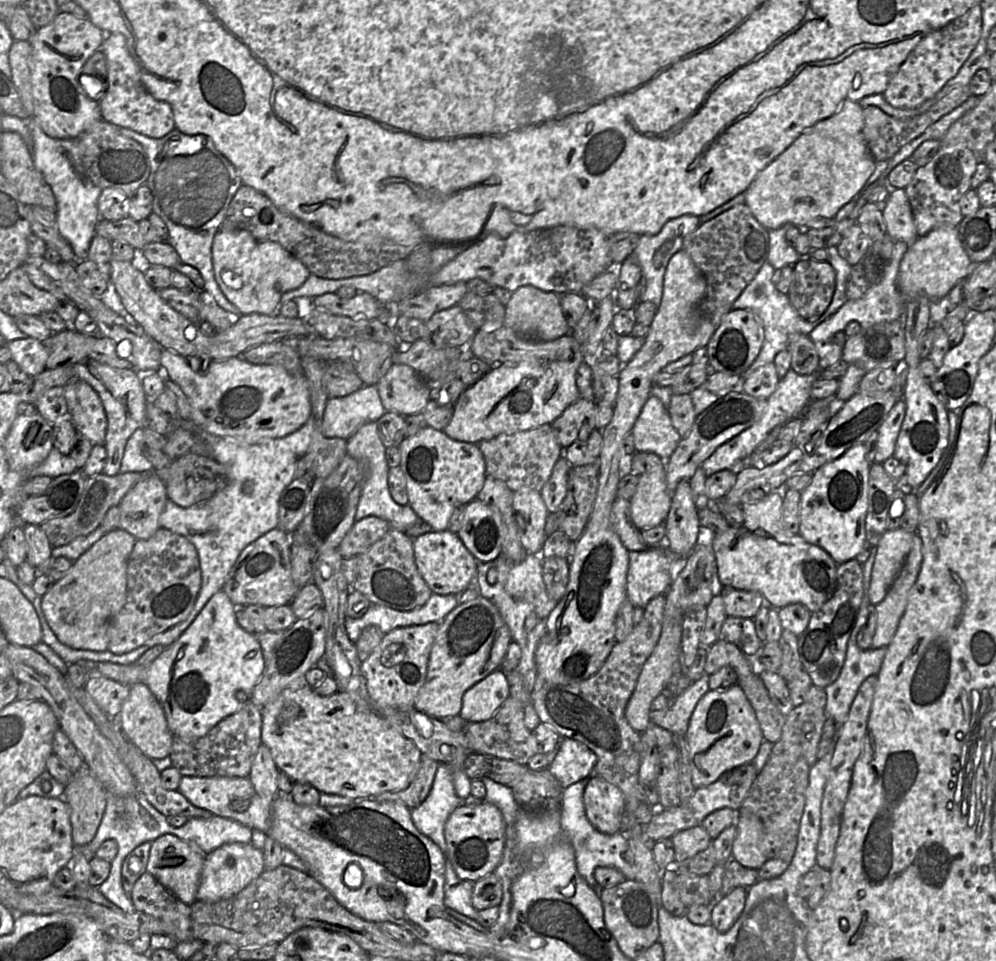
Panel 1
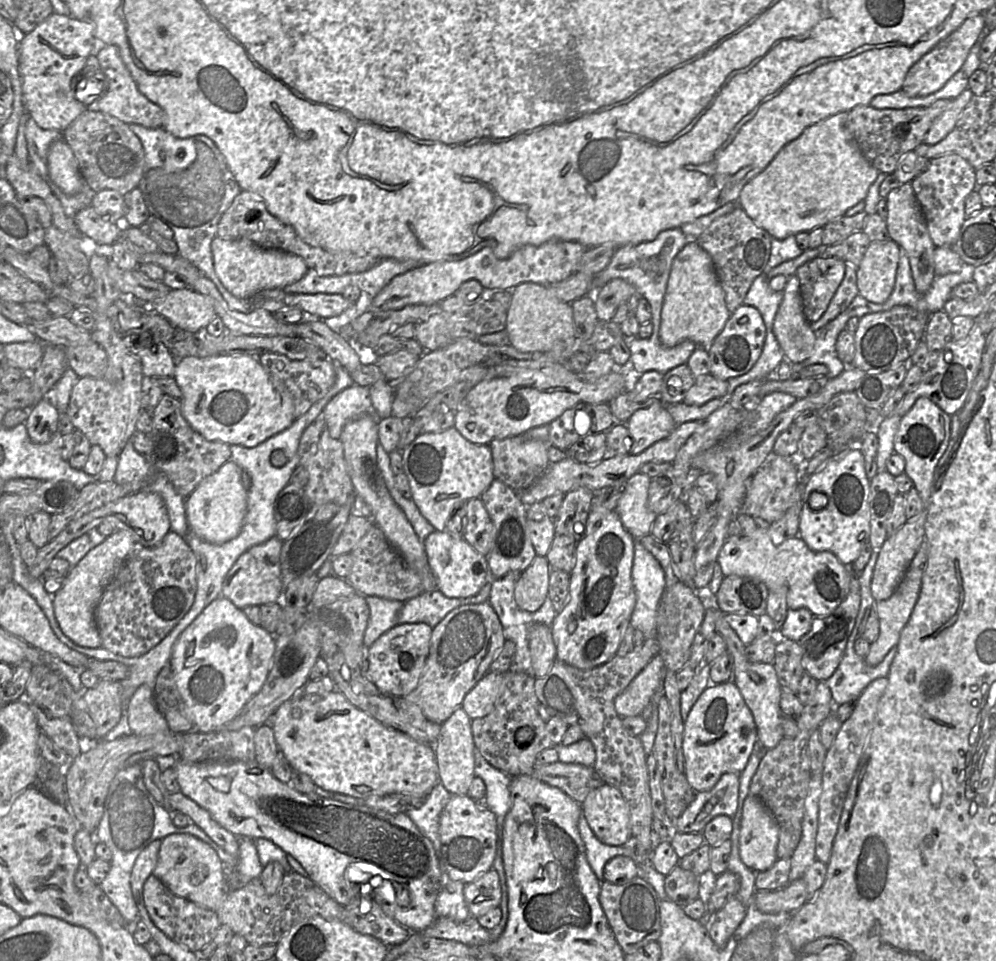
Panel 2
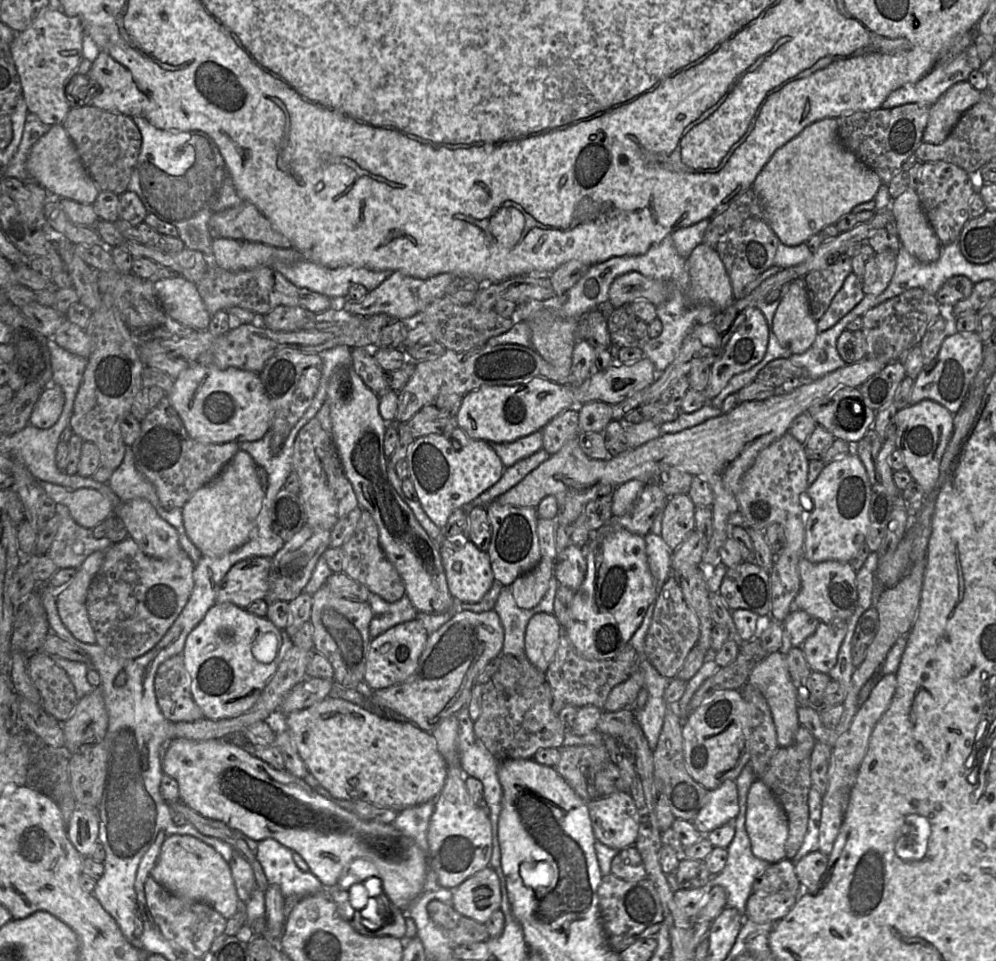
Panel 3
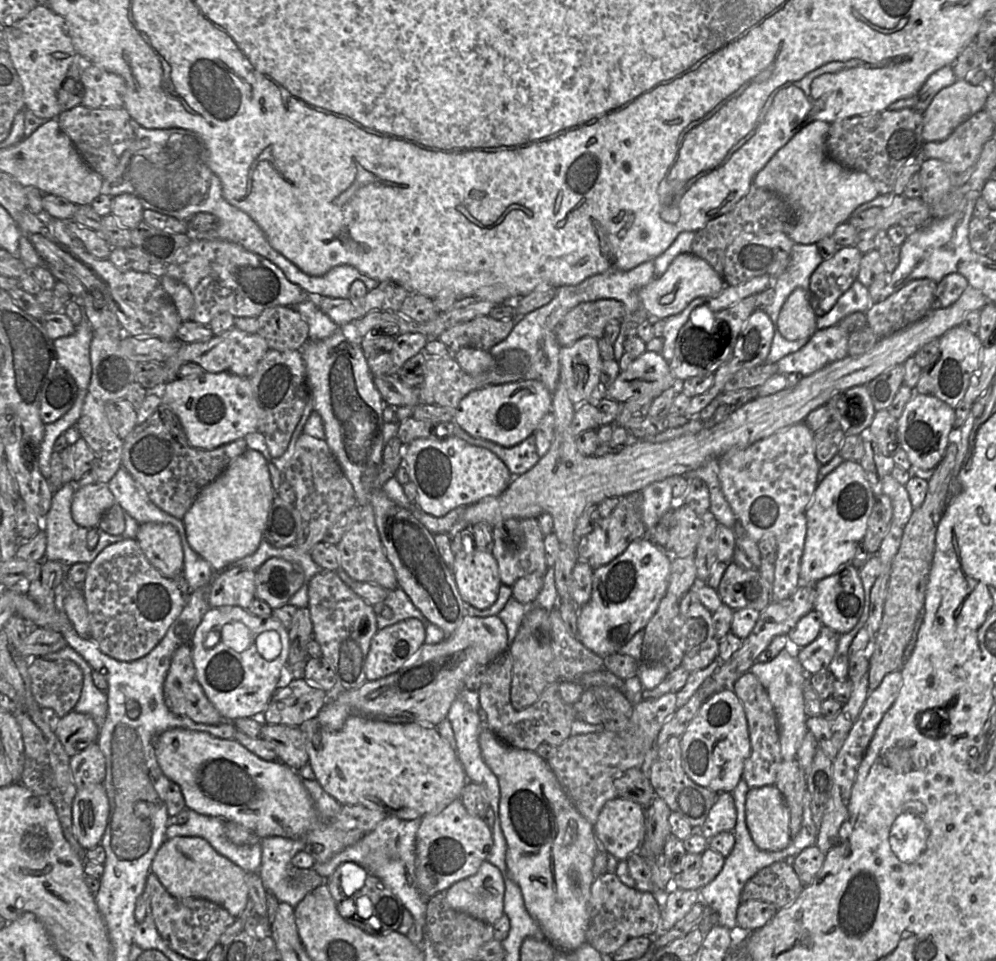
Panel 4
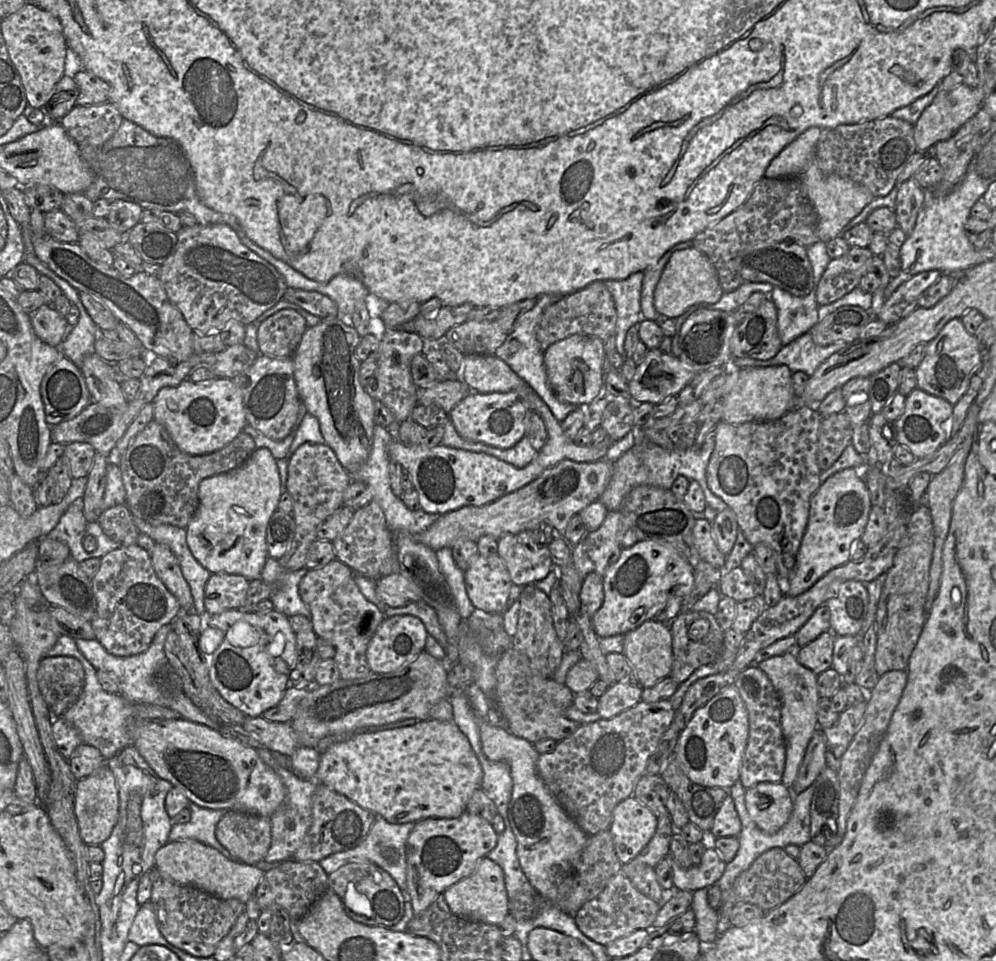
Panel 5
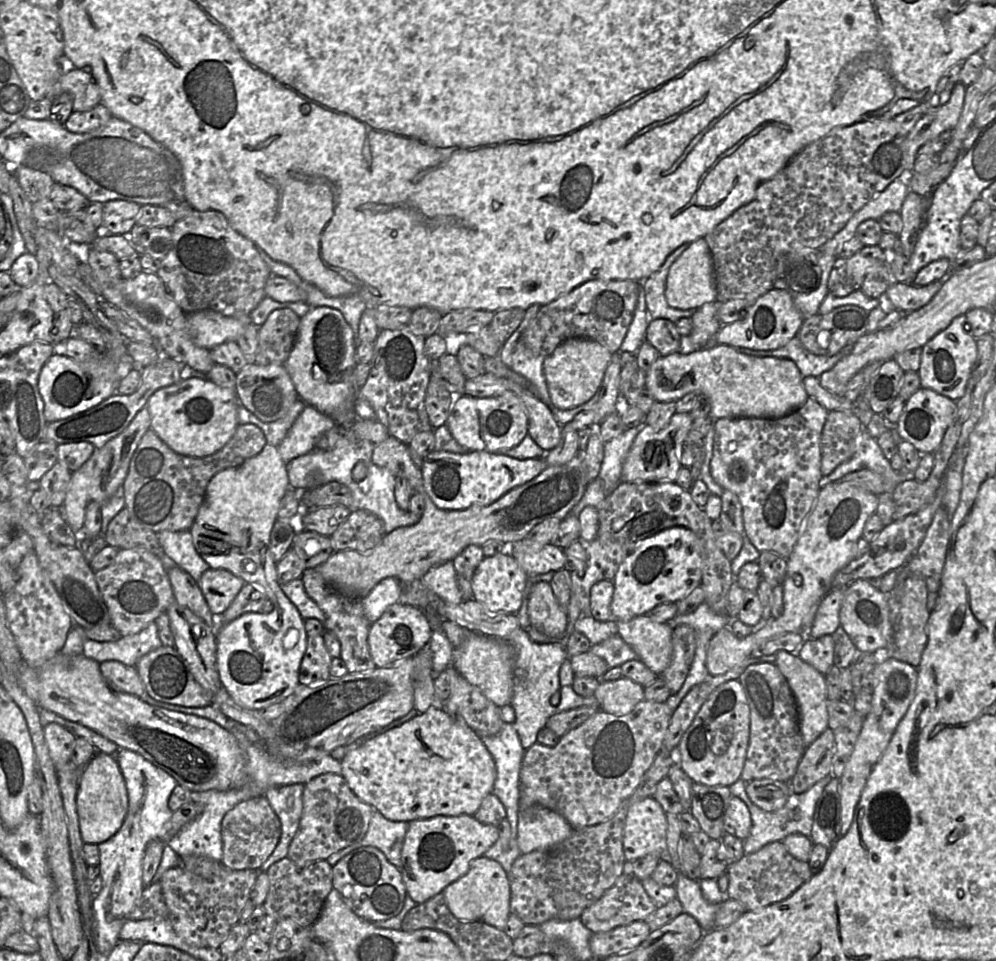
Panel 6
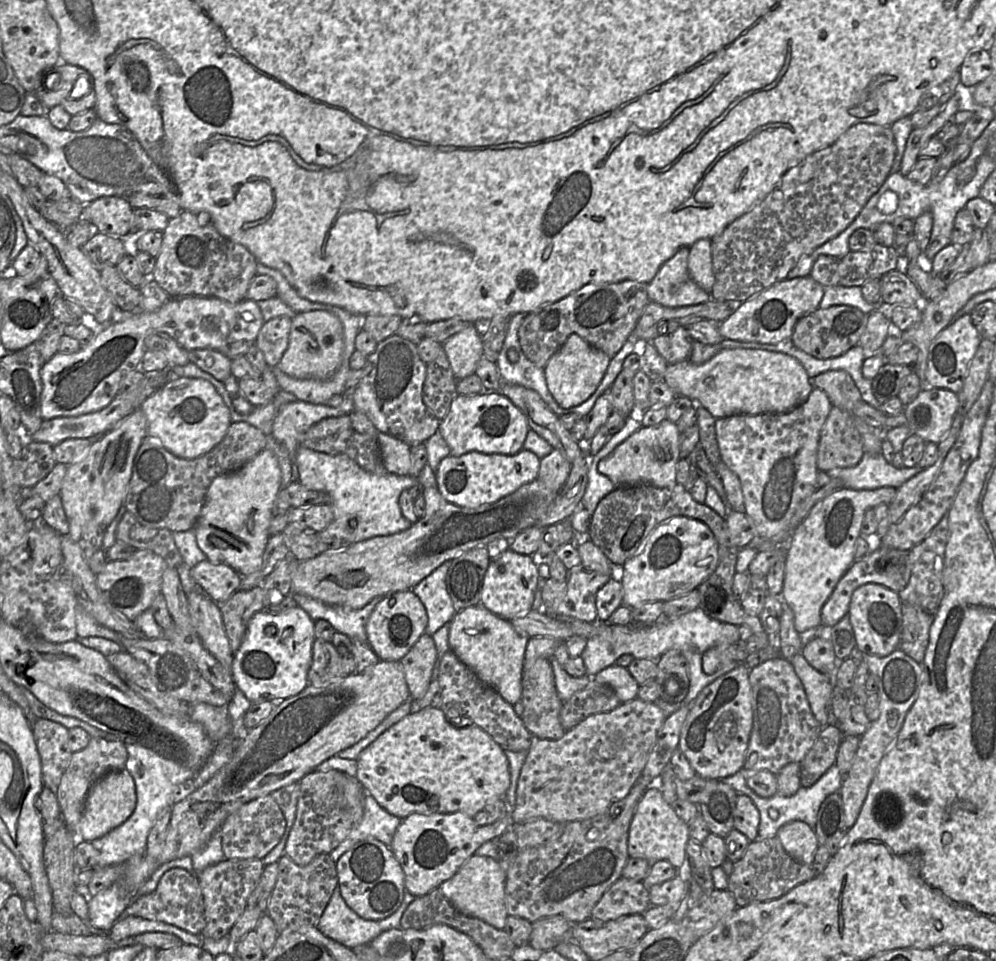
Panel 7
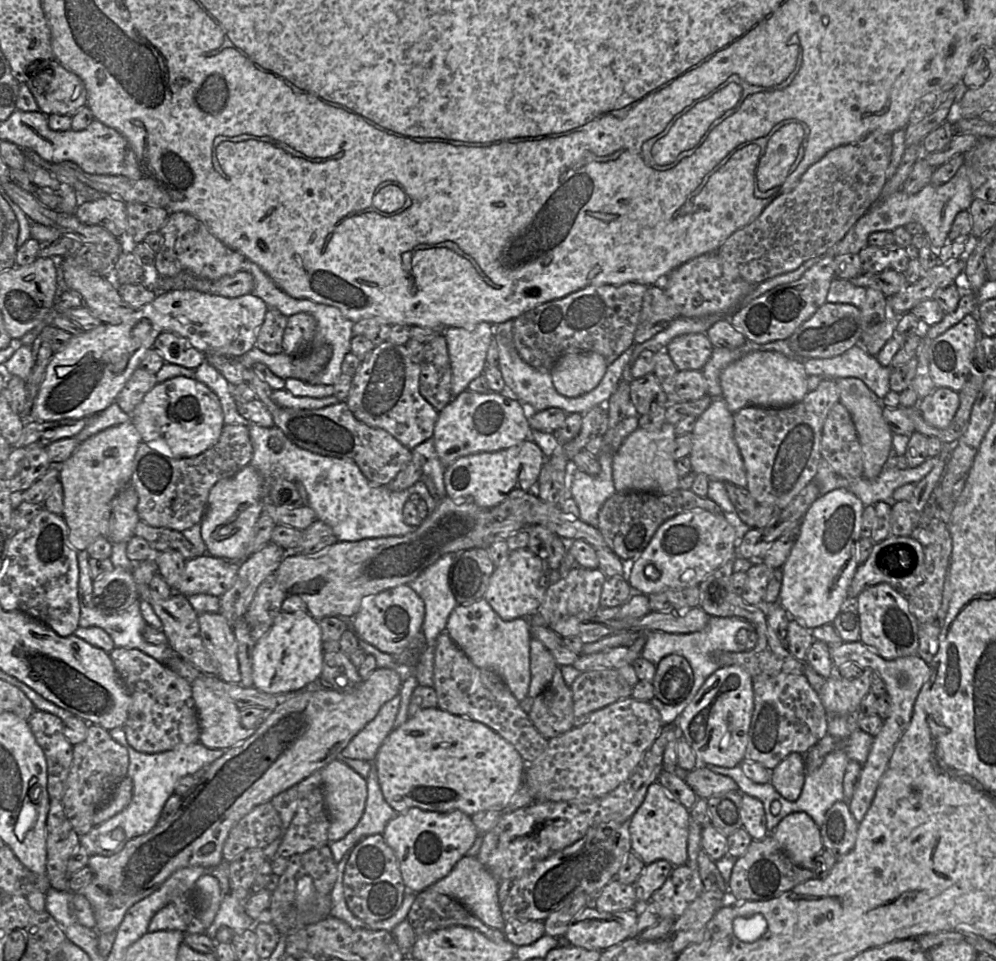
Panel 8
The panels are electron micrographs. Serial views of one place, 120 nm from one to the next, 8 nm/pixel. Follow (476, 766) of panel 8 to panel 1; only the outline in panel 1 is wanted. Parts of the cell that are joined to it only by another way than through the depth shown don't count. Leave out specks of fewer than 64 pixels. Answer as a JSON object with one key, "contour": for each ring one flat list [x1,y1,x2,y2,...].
{"contour":[[304,682,286,688,276,699,261,709,261,741,271,752,279,769,294,781,310,784,320,793,351,799,367,799,384,792,407,788,416,777,422,753,396,727,363,700,354,700,344,691,321,696]]}

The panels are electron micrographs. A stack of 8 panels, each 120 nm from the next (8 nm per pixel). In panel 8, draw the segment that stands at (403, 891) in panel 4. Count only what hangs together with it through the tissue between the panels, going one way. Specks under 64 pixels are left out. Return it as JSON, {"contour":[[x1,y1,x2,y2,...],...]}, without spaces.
{"contour":[[373,762,366,781,367,798,362,817,344,838,329,844,336,863,339,863,343,856,361,840,374,834,383,834,387,823,398,814,383,796]]}

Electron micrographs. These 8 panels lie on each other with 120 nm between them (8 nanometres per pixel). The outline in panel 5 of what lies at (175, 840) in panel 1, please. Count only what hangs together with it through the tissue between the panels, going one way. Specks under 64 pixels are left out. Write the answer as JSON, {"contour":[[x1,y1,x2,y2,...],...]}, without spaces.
{"contour":[[194,839,165,844,155,855,155,868,175,883,194,886,224,900,237,899,244,904,254,896,264,876,264,872,256,865,228,859,215,848]]}

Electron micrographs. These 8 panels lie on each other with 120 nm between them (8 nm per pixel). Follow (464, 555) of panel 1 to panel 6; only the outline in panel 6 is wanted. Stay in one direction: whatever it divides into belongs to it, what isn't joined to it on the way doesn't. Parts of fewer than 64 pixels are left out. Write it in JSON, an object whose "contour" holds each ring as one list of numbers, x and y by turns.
{"contour":[[509,551,497,553,492,557,484,557,473,574,473,599,481,603,489,613,500,613,492,615,516,614,522,604,527,580,528,575]]}

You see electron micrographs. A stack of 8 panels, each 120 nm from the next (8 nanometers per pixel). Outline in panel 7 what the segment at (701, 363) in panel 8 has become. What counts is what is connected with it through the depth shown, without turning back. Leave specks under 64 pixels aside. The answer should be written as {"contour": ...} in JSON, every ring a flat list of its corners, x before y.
{"contour":[[678,326,674,331,667,331,653,339,652,344,668,364,690,360,694,339,689,334,687,327]]}

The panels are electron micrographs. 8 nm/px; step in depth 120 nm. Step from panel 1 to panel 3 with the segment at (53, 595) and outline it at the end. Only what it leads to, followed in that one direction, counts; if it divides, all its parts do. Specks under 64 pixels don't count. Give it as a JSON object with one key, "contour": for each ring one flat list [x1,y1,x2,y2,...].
{"contour":[[105,551,90,554,77,569,73,580,57,591,56,595,57,610,62,623,76,639,87,644,96,643,86,607,87,594,104,556]]}

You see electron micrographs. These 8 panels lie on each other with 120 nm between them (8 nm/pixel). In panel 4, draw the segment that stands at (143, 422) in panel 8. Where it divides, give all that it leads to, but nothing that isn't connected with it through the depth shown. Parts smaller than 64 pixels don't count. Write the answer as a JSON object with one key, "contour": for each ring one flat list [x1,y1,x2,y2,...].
{"contour":[[205,371,199,376,177,378,165,384,160,397,178,416,187,441,194,448,212,450,258,431,256,403,249,378]]}

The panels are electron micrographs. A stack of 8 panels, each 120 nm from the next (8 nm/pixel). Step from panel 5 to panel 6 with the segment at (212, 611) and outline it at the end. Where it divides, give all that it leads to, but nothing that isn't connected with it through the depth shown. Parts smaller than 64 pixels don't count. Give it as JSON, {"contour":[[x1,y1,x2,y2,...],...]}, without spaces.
{"contour":[[207,569,198,581,213,615,222,615,238,595,245,581,225,569]]}

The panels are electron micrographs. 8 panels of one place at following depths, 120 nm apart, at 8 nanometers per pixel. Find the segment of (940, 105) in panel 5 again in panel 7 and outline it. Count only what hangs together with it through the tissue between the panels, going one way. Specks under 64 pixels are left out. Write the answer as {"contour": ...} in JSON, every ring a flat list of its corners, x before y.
{"contour":[[958,86,956,93,946,102,939,114,925,127,914,128,908,137,901,161,900,173,907,177,917,160,921,149,930,138,948,122,958,111]]}

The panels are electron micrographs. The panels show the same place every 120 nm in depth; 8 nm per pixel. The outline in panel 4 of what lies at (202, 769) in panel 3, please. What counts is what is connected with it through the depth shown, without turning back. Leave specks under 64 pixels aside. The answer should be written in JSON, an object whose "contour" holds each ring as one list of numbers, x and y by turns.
{"contour":[[173,728,157,737,155,752,163,774,181,787,186,809,238,823,260,838,303,838,305,851,316,863,327,862,366,834,359,829,344,831,330,822,322,822,297,771,280,761,259,758,235,739]]}

